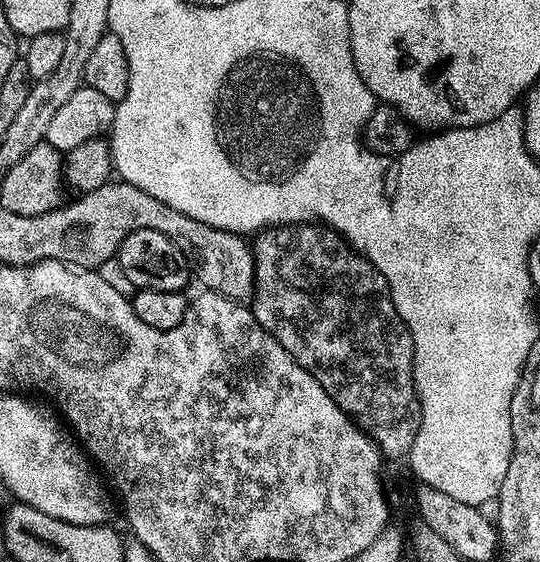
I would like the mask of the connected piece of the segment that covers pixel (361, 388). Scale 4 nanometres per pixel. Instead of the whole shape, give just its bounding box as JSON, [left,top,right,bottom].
[254,223,422,460]

